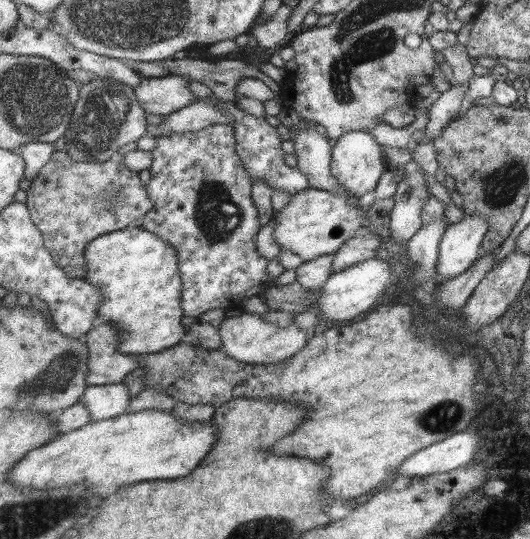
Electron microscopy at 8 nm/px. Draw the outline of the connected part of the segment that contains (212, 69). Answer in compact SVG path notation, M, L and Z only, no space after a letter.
M203 56L201 59L173 59L166 60L164 62L142 62L136 63L137 70L143 75L143 77L157 77L161 78L164 76L180 75L192 80L204 82L204 85L209 85L215 95L225 102L231 103L235 100L235 86L242 78L252 78L261 81L270 91L273 91L275 95L279 96L281 93L281 87L275 81L272 81L268 76L265 76L258 68L254 65L246 65L242 61L235 61L228 59L226 61L207 61Z

